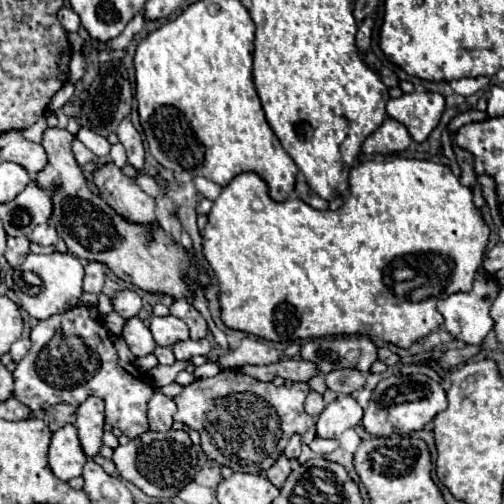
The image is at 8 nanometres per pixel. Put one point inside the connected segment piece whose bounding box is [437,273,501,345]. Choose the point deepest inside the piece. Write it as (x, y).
(466, 315)

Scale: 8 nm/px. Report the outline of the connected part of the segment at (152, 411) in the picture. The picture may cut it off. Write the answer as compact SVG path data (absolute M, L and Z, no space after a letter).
M157 391L157 393L151 397L151 401L149 401L149 411L147 411L147 419L149 419L151 429L153 429L153 431L171 429L175 411L177 411L175 401Z

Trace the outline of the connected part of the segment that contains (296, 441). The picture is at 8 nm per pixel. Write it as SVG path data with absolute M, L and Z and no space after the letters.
M293 435L289 439L289 445L285 447L285 453L283 455L289 457L289 459L297 459L301 455L301 435Z

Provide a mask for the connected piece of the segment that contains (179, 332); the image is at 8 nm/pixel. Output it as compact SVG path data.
M169 315L169 317L153 317L151 319L153 341L161 347L173 347L177 341L189 339L189 327L185 321Z

